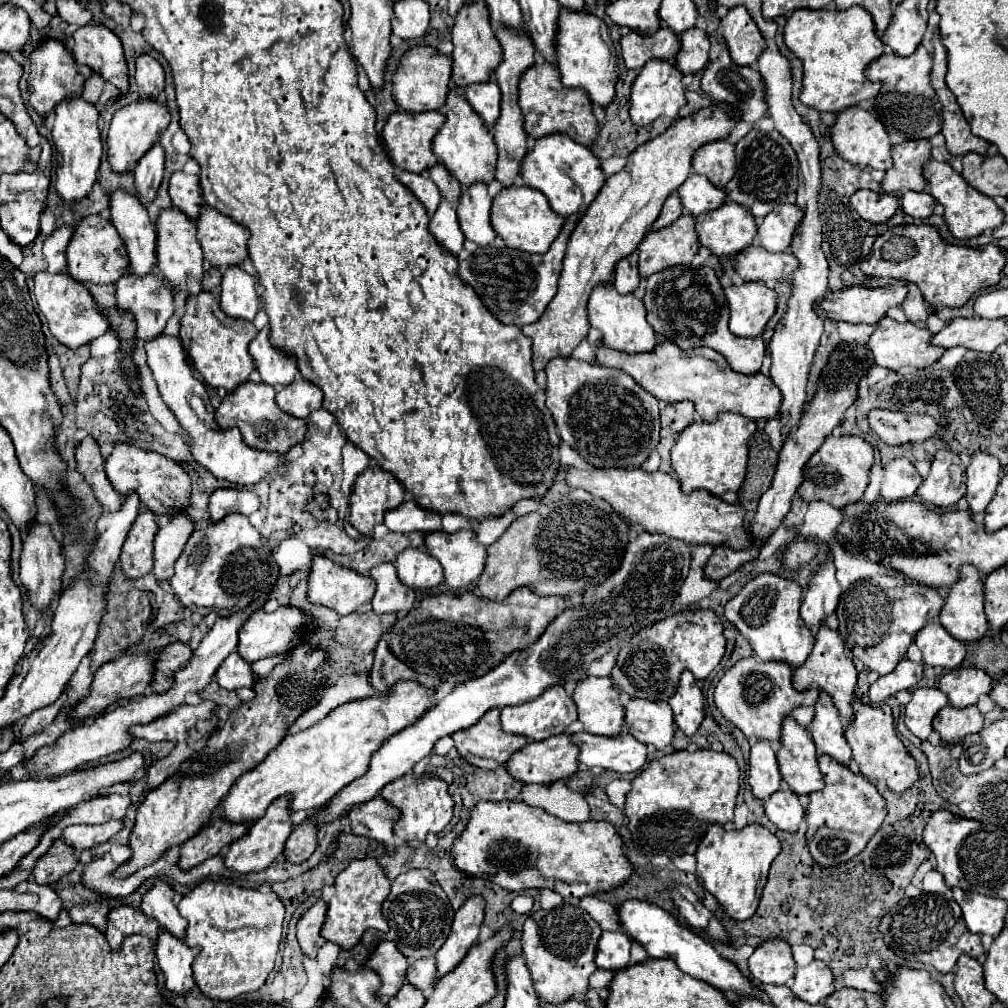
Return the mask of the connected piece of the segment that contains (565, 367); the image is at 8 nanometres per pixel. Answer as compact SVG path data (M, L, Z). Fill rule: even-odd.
M556 357L546 365L544 371L548 375L546 407L550 409L550 413L556 421L562 441L566 441L574 451L578 451L594 467L636 469L656 449L658 439L660 439L658 401L654 399L654 395L644 391L630 375L626 375L624 371L618 371L618 369L596 365L596 363L578 361L574 357Z

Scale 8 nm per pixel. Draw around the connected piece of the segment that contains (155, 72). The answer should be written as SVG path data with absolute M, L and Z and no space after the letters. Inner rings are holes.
M148 53L136 57L136 83L146 97L158 97L164 91L164 69Z

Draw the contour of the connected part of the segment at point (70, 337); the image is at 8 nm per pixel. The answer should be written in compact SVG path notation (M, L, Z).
M40 271L34 277L34 295L38 301L40 311L44 313L48 321L50 333L66 347L76 349L84 343L88 343L94 337L100 337L108 331L108 319L98 311L94 297L90 291L70 275L54 275L48 271Z

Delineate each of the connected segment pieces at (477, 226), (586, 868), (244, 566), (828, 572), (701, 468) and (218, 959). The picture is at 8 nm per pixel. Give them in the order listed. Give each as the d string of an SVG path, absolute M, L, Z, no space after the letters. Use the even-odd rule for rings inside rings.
M472 183L472 187L466 187L458 205L458 221L464 237L482 247L490 245L496 237L490 225L490 207L492 199L486 183Z
M522 801L476 803L464 831L452 843L452 859L462 873L488 879L506 891L548 887L564 897L610 891L632 873L612 823L566 823Z
M246 489L214 491L208 505L212 523L206 529L196 529L190 535L182 555L174 565L174 577L170 581L176 597L186 609L196 611L198 607L210 607L234 613L246 609L254 601L262 601L264 597L268 597L280 571L276 561L272 559L270 547L266 547L262 535L250 525L248 517L244 517L252 515L258 507L260 499L252 491Z
M828 559L824 565L820 565L816 569L816 573L812 575L812 579L806 587L800 615L812 631L816 631L820 627L820 623L826 621L828 613L836 611L842 589L838 585L834 573L836 573L834 561Z
M722 413L714 423L696 421L688 425L670 451L672 467L678 475L682 491L692 493L696 489L706 489L712 495L722 495L724 491L738 491L744 481L748 463L746 441L752 437L754 431L756 423L736 413Z
M206 879L182 897L178 911L188 919L184 941L200 949L192 971L204 995L216 1001L230 1001L264 985L268 973L274 969L282 937L284 903L276 893Z

